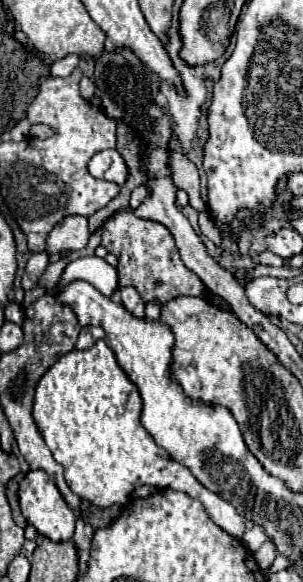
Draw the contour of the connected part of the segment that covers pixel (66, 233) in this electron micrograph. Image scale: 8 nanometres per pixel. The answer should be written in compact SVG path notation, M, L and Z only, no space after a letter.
M71 215L69 219L63 219L57 223L45 241L45 253L63 253L63 251L77 251L87 245L89 239L89 227L87 227L87 217L81 215Z

